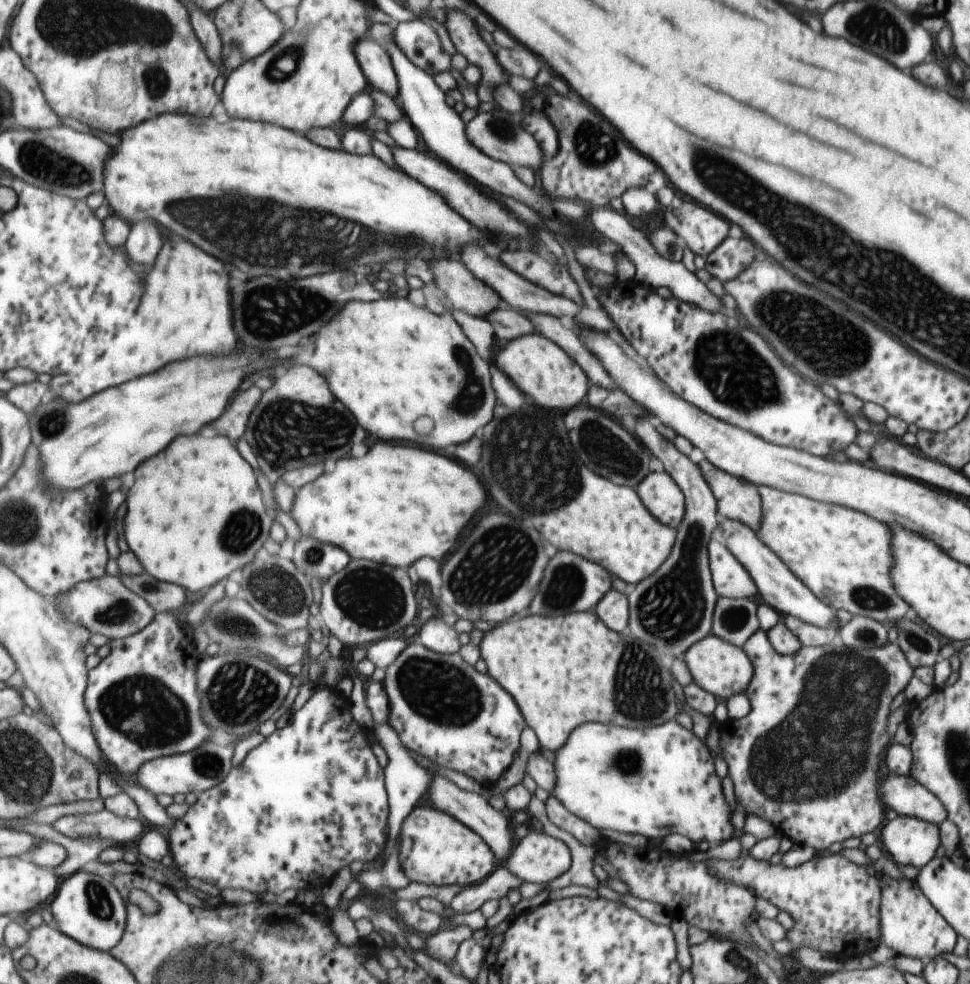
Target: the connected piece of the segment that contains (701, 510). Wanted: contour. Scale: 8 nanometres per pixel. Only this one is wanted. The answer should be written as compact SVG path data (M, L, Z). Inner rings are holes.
M647 416L637 418L635 434L639 434L639 442L651 450L651 454L661 462L679 490L686 495L686 514L677 528L670 556L653 574L636 583L635 588L626 595L627 626L633 636L655 646L663 655L681 658L689 646L710 633L712 612L719 597L712 587L706 552L706 544L709 544L711 533L717 526L716 504L698 465L679 452L672 441L661 436L653 428L654 424L649 424Z

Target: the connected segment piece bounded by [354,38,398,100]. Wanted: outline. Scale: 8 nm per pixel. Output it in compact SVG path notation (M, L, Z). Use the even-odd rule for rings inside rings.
M361 38L355 42L354 56L358 60L366 81L377 92L397 100L397 78L385 50L379 44L375 44L373 39Z

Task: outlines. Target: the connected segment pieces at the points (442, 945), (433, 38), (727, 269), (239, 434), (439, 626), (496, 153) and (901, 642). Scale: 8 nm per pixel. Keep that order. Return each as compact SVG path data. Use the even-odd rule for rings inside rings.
M455 924L453 928L439 930L439 932L435 932L429 938L425 938L423 953L429 956L429 958L449 966L453 960L455 961L458 943L464 938L471 937L471 933L472 931L464 924Z
M420 18L399 22L391 34L395 46L419 70L431 76L440 75L449 70L450 56L441 48L441 43L433 28L427 26Z
M745 236L725 238L717 249L704 258L704 268L719 282L727 282L737 277L742 270L747 269L753 256L755 256L753 244L745 240Z
M253 386L245 392L239 392L231 406L227 406L225 414L213 422L213 428L217 428L219 434L225 434L231 440L239 440L245 436L247 424L249 424L249 416L255 410L255 406L259 404L263 392L259 390L259 386Z
M431 618L418 627L412 637L421 643L427 650L437 654L457 653L460 647L458 634L452 626L448 626L442 619Z
M493 108L486 113L476 113L477 116L465 126L465 134L467 138L471 138L475 142L475 148L479 148L483 154L495 158L495 160L503 160L507 162L511 168L517 166L525 166L531 170L539 170L543 164L543 152L539 148L539 144L533 140L531 134L527 134L523 130L523 126L519 128L521 120L515 118L513 114L507 113L500 108ZM505 126L507 126L507 136L505 136Z
M911 610L901 620L892 622L898 630L898 646L915 668L931 668L940 658L941 642Z

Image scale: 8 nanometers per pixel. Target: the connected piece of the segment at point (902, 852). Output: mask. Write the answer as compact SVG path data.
M896 816L884 824L881 842L897 866L921 869L939 846L935 824L909 816Z

